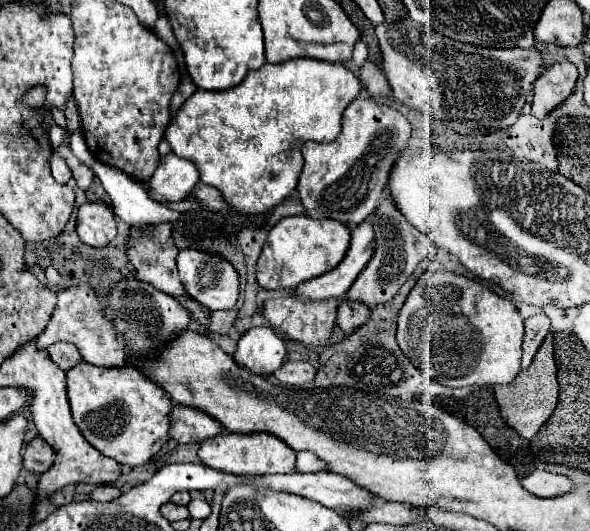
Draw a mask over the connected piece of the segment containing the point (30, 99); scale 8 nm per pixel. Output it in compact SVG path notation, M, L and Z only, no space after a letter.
M42 84L30 88L30 90L24 94L22 102L24 102L26 106L32 106L32 108L40 108L40 106L44 106L44 102L46 102L46 88L44 88Z

